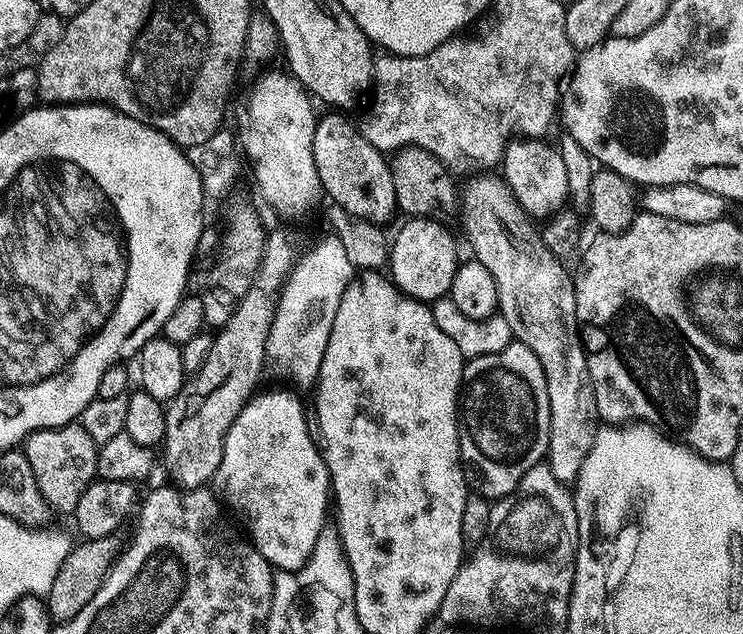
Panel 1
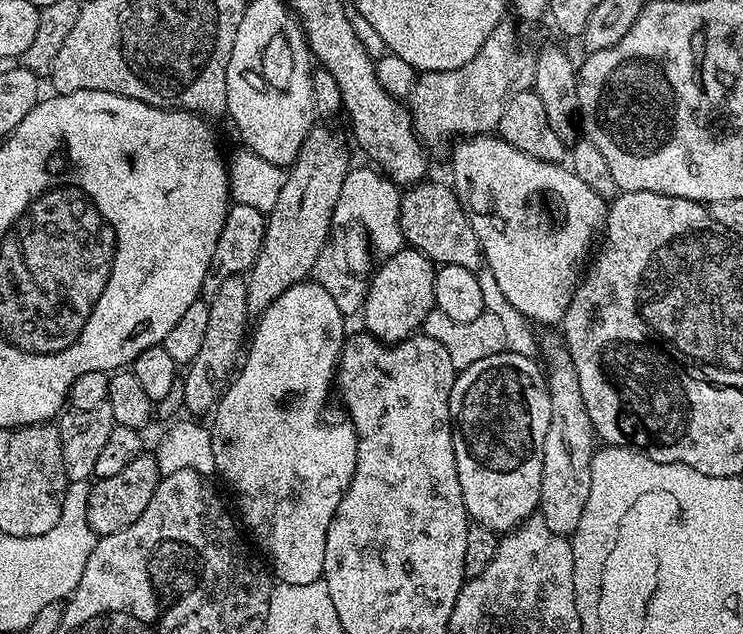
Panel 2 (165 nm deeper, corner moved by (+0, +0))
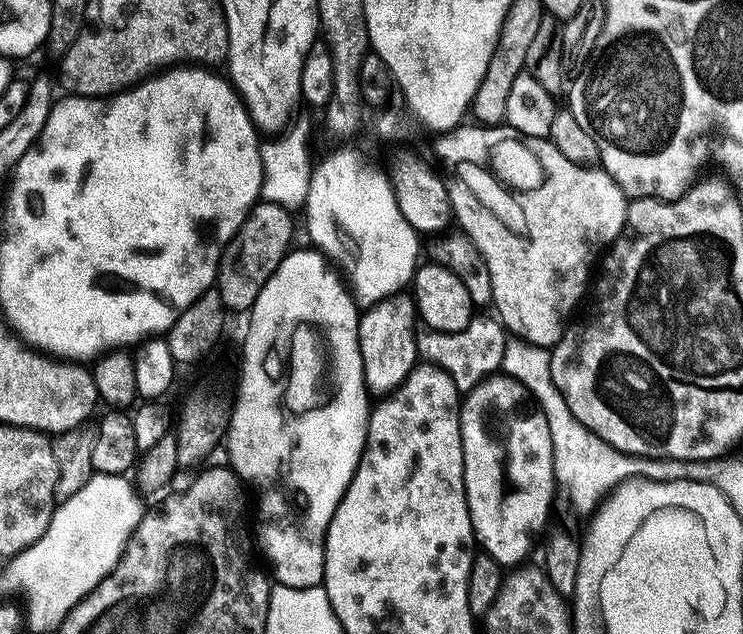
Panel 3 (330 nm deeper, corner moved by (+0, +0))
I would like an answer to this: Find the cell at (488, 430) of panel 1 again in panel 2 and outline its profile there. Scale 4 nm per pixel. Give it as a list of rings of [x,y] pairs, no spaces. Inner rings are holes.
[[[502,351],[498,354],[490,354],[490,358],[482,358],[482,362],[474,362],[474,366],[466,366],[456,373],[456,381],[450,390],[450,418],[452,419],[452,441],[454,442],[454,458],[458,466],[458,482],[462,486],[462,502],[466,506],[469,517],[475,523],[486,526],[491,532],[503,534],[511,532],[523,520],[527,520],[540,506],[540,487],[544,477],[544,443],[546,442],[546,430],[550,426],[550,394],[548,393],[548,381],[541,365],[531,356]]]

